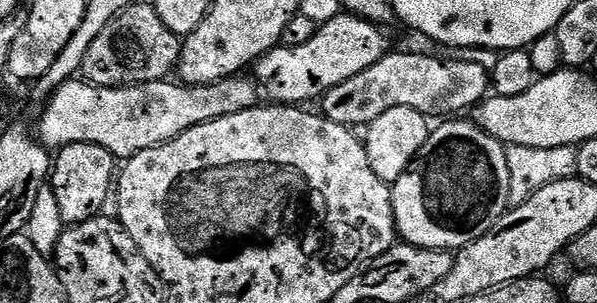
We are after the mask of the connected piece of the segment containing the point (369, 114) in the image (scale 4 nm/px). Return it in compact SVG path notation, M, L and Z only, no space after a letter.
M387 52L379 62L372 64L372 68L364 68L360 76L352 76L352 80L344 80L344 84L336 84L336 88L323 94L320 99L320 113L322 117L336 124L351 128L365 128L376 120L376 116L384 116L384 112L389 112L391 108L416 108L416 112L431 119L442 120L447 116L465 115L462 114L465 110L473 111L491 90L490 71L480 68L480 64L468 64L468 60L456 60L453 56L433 58L430 54Z

